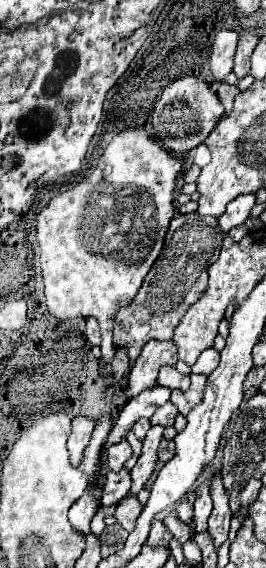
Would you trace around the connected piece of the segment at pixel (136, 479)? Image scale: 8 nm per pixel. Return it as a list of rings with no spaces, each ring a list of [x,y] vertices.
[[[151,426],[151,430],[147,432],[145,440],[143,440],[143,448],[141,448],[141,456],[135,464],[135,468],[131,470],[133,476],[133,486],[131,486],[131,494],[137,494],[145,482],[151,478],[151,472],[155,468],[157,462],[157,446],[163,438],[163,428],[161,426]]]

